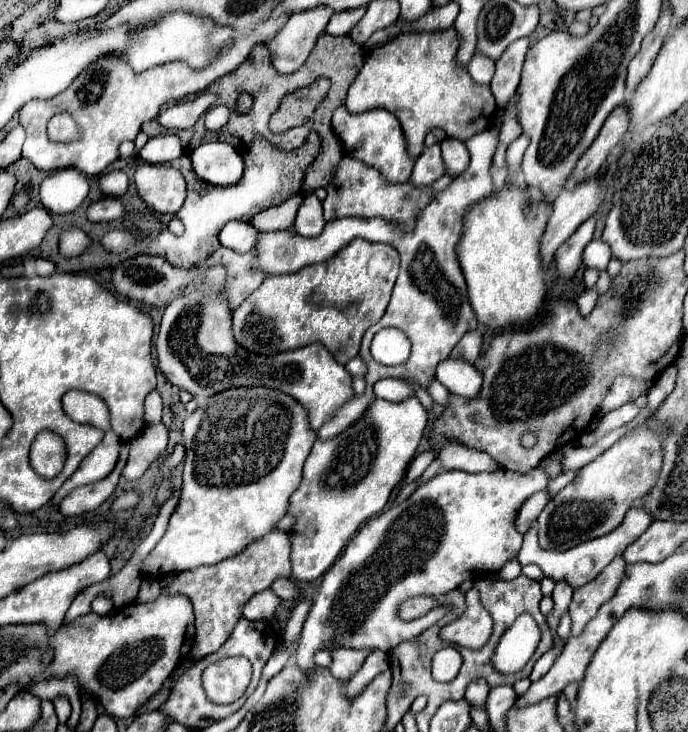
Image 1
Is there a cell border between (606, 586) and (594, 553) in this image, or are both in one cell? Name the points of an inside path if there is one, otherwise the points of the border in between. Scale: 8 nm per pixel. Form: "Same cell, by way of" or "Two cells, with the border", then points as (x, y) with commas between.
Two cells, with the border (574, 590), (597, 577), (615, 557), (623, 554)

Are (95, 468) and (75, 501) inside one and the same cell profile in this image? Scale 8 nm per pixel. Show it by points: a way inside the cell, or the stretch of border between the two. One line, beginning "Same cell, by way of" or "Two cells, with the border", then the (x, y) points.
Two cells, with the border (57, 505), (63, 500), (65, 495), (69, 494), (69, 491), (104, 479), (115, 468), (123, 442)

